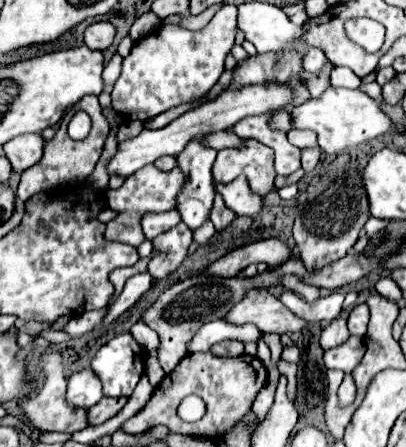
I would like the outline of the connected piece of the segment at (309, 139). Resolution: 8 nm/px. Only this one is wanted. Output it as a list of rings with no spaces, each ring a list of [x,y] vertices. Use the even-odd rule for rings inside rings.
[[[290,129],[288,131],[288,141],[300,149],[304,147],[316,147],[316,133],[314,131],[300,131],[300,129]]]

